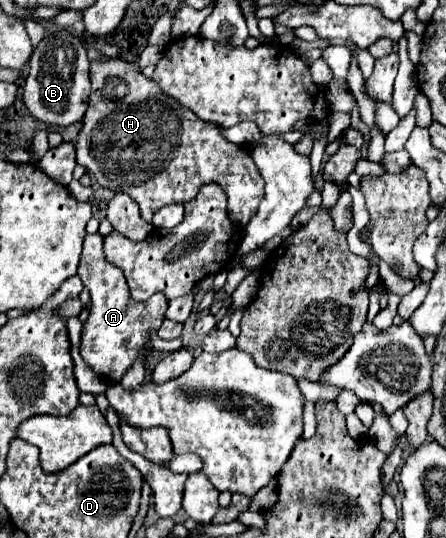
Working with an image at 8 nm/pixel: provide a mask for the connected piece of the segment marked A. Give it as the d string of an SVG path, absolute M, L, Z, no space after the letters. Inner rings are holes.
M97 233L87 234L84 239L84 251L82 251L82 259L78 265L78 275L82 279L82 283L88 287L90 291L90 299L92 299L92 309L90 309L90 317L86 321L86 327L82 329L82 359L102 377L110 379L110 381L120 381L122 375L126 373L126 369L134 363L134 359L138 357L142 345L148 341L148 335L152 331L158 331L162 321L164 321L164 313L168 309L168 301L166 297L162 297L160 293L152 299L146 301L146 305L136 305L136 301L132 301L126 279L122 269L110 265L103 254L104 237Z

